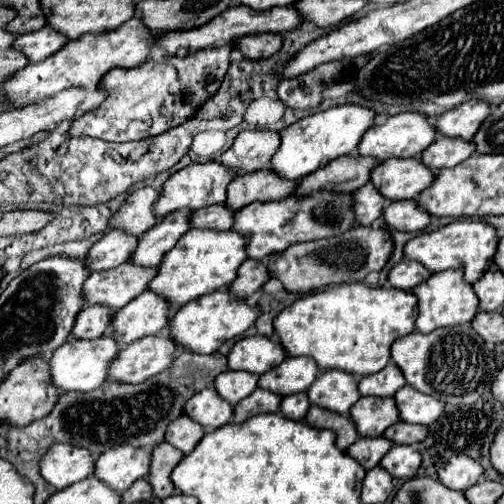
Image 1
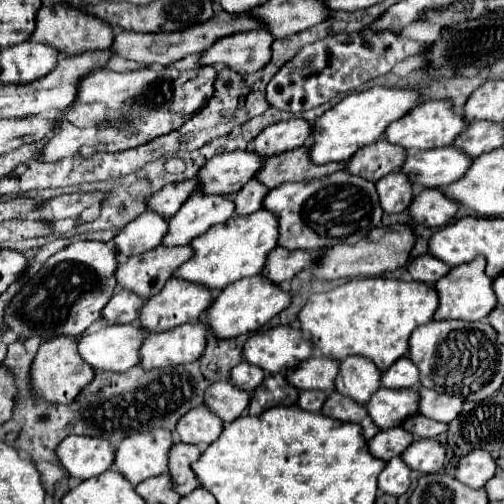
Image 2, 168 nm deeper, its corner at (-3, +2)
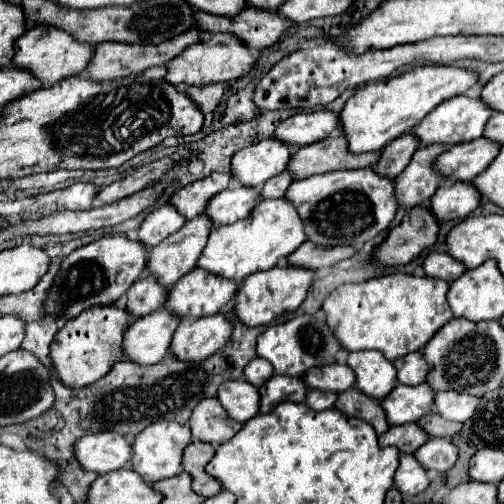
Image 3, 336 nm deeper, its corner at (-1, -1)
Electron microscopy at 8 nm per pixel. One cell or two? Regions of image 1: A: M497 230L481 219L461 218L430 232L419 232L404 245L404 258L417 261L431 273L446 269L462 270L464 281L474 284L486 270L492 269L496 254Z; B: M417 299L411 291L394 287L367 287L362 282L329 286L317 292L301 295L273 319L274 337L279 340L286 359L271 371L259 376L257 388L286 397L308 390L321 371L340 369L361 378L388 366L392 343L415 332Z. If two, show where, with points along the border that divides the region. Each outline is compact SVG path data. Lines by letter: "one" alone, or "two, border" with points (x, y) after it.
A: one
B: two, border (287, 357), (309, 356), (321, 370)

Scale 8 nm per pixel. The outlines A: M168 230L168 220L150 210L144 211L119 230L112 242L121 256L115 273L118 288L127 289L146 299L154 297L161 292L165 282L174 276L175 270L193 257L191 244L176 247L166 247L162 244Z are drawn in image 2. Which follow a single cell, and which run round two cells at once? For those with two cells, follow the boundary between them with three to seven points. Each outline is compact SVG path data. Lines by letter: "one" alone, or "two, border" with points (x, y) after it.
A: two, border (161, 244), (159, 243), (149, 250), (131, 255), (126, 259), (121, 259)

